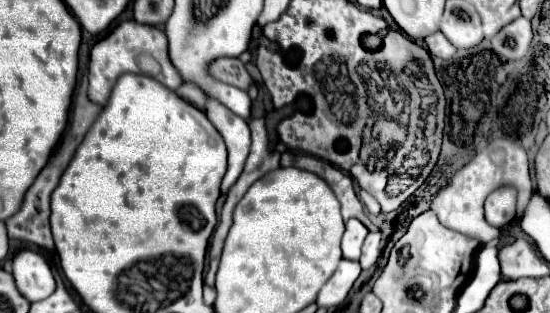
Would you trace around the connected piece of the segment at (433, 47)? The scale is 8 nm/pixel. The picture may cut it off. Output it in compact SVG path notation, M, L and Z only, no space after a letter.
M439 31L437 33L431 33L429 37L425 37L425 43L427 43L427 49L431 55L435 57L441 57L441 59L449 59L455 55L455 47L447 41L447 37L443 37Z

